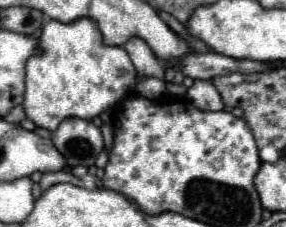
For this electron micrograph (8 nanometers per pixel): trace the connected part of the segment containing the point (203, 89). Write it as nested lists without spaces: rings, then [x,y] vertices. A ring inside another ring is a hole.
[[[194,81],[194,85],[188,89],[188,97],[190,101],[194,97],[194,107],[202,111],[222,111],[224,109],[222,97],[218,95],[216,87],[210,81]]]

